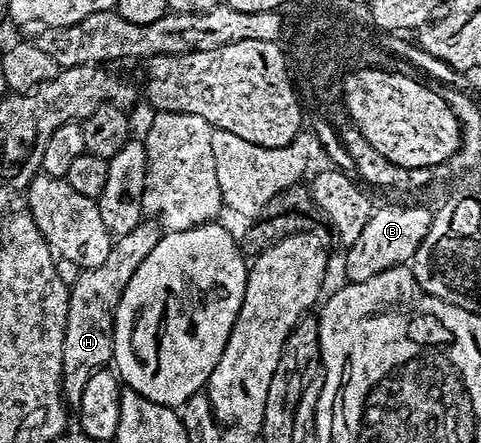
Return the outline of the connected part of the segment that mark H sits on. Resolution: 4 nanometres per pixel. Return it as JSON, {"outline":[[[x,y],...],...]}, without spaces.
{"outline":[[[143,218],[136,229],[132,229],[132,233],[124,233],[111,242],[108,257],[101,265],[79,270],[78,280],[69,284],[64,353],[60,360],[62,398],[67,408],[78,408],[88,377],[103,370],[113,360],[114,318],[120,305],[120,297],[124,297],[124,289],[128,281],[132,281],[132,273],[136,273],[136,269],[140,269],[140,264],[144,262],[144,257],[148,257],[148,253],[156,249],[163,234],[157,219]]]}

